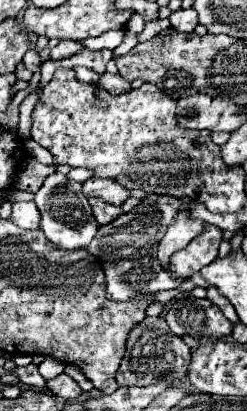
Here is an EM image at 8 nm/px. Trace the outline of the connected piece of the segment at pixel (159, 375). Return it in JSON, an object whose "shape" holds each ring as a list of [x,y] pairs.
{"shape":[[[146,317],[144,321],[136,323],[136,327],[132,327],[132,331],[128,333],[126,353],[116,371],[116,383],[120,387],[132,387],[132,385],[152,385],[162,379],[182,379],[186,375],[190,359],[192,359],[190,347],[182,341],[182,337],[176,337],[168,329],[164,317]]]}

